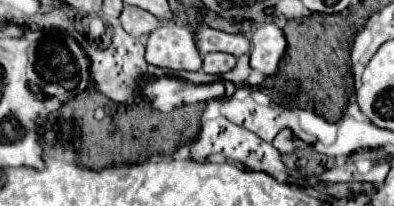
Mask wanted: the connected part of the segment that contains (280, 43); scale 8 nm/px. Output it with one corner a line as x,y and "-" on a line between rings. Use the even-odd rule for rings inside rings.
266,23
258,27
252,35
250,67
260,71
262,75
276,73
284,49
286,49
286,37
276,23

